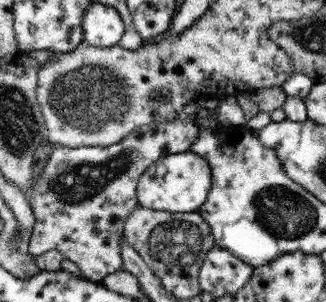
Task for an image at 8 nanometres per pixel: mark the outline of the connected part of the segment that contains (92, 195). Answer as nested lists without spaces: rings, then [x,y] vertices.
[[[188,116],[174,119],[171,122],[142,126],[132,130],[126,138],[108,147],[66,147],[54,149],[43,174],[36,177],[34,195],[29,197],[29,204],[35,215],[30,245],[26,251],[33,256],[43,258],[49,254],[59,254],[76,263],[86,279],[102,281],[107,275],[115,274],[126,265],[123,260],[123,227],[128,214],[139,204],[138,183],[144,170],[160,158],[175,153],[190,151],[192,143],[200,137],[200,127]]]

